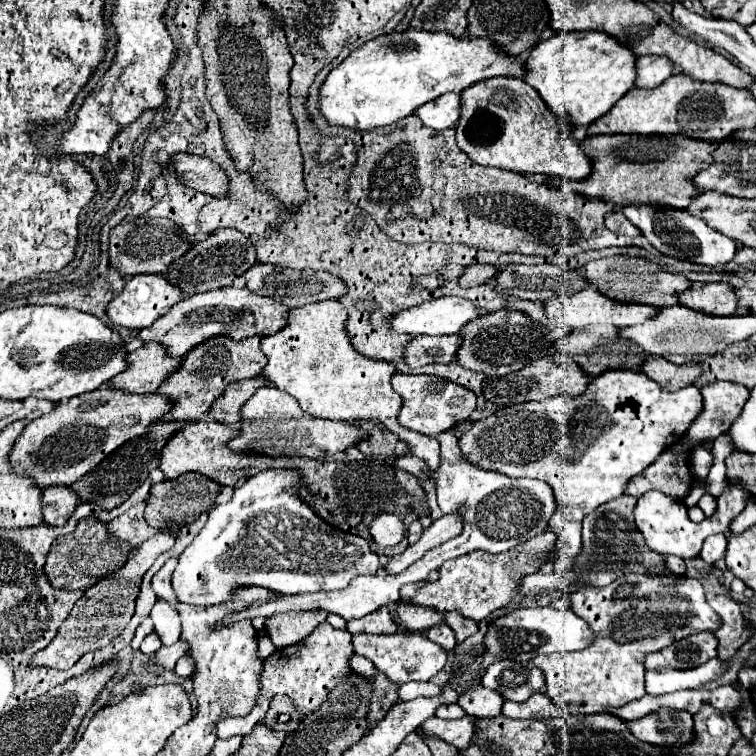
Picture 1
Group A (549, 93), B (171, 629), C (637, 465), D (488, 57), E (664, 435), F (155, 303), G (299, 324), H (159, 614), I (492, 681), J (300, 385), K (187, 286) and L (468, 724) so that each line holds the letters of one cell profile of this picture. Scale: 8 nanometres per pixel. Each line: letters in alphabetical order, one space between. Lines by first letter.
A
B H
C E
D
F
G J
I
K
L

